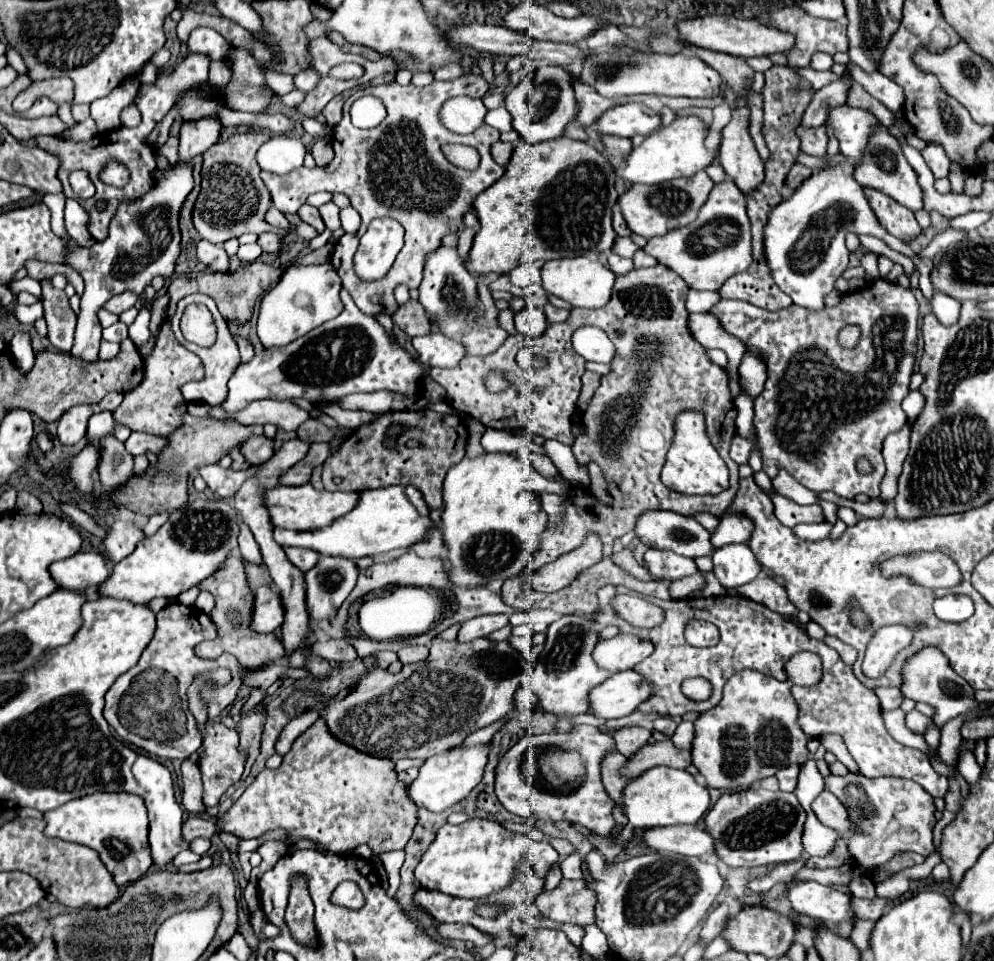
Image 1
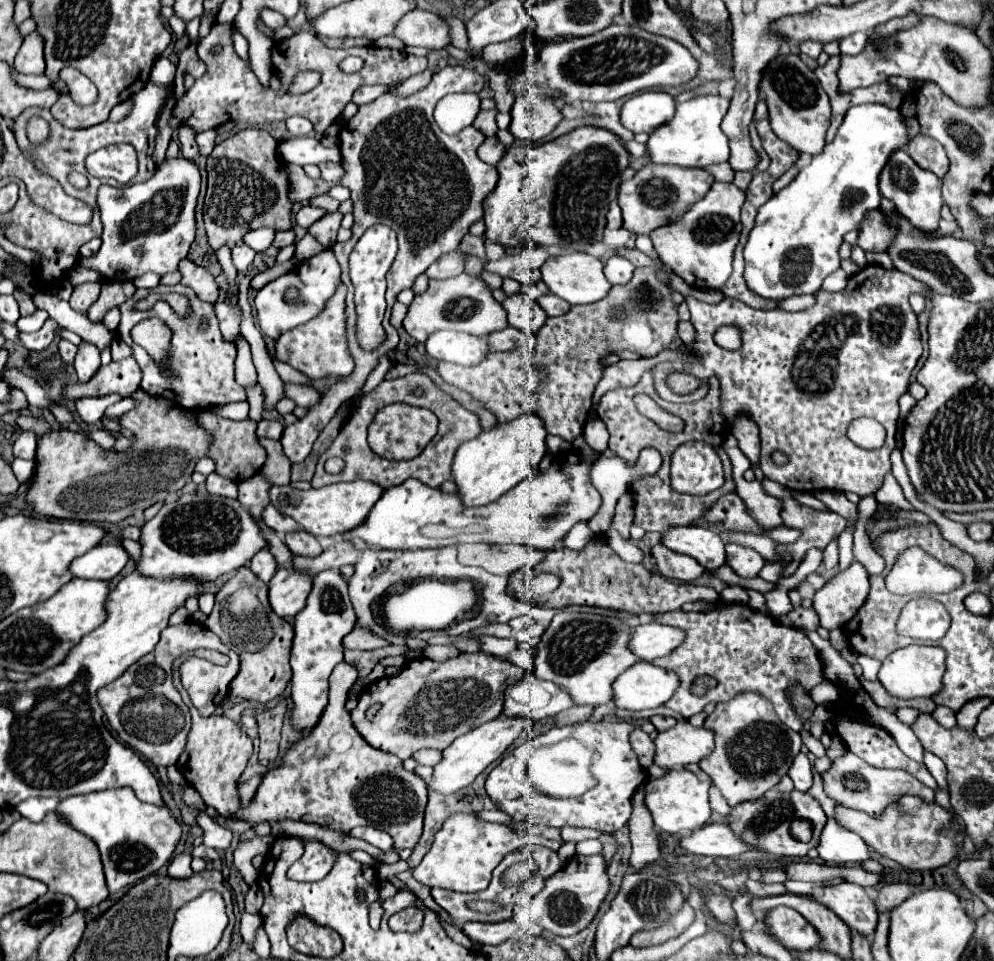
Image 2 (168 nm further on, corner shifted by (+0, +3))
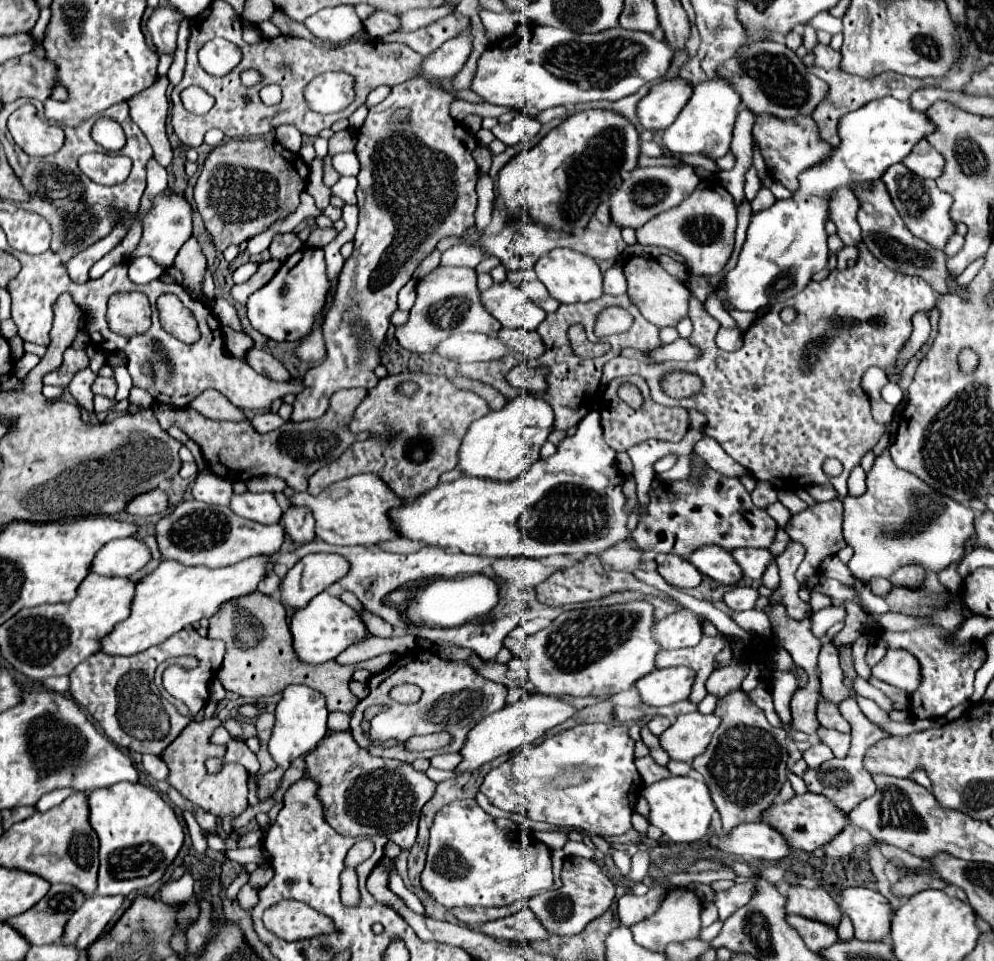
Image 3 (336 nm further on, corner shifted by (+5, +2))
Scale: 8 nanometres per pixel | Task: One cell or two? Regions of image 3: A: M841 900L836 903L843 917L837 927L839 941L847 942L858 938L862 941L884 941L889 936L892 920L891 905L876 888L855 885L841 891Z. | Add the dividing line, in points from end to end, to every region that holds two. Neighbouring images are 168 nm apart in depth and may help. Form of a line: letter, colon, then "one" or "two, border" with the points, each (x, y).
A: two, border (843, 916), (845, 915), (850, 920), (855, 937)

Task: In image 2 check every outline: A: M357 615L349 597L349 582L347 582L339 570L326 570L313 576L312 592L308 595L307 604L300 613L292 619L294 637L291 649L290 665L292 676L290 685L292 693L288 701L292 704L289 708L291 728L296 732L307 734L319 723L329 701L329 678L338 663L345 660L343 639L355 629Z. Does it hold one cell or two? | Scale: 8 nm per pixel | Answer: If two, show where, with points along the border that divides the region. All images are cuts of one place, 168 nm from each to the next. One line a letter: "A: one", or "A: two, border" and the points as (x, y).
A: one

